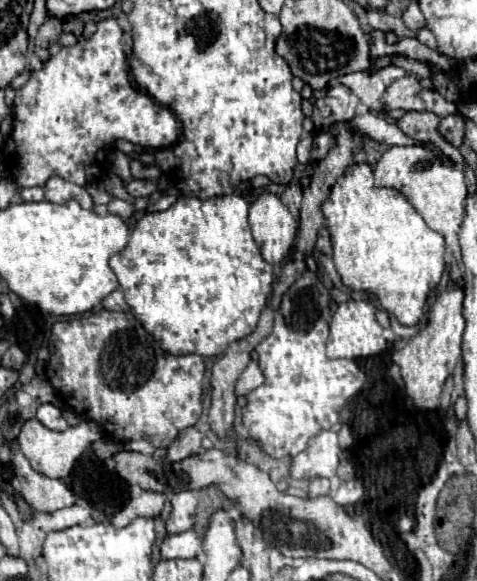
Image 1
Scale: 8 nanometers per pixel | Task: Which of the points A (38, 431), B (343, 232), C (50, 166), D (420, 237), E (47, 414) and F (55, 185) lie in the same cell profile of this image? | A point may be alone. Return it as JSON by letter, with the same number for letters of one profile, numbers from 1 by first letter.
{"A":1,"B":2,"C":3,"D":2,"E":4,"F":5}

